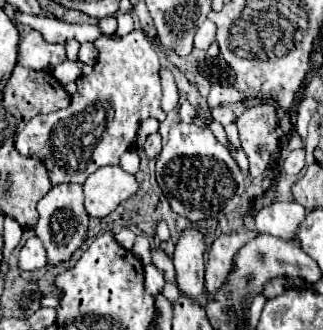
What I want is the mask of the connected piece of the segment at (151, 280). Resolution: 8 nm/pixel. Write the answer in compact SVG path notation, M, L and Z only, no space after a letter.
M145 275L145 287L151 295L157 295L165 285L165 279L163 275Z

